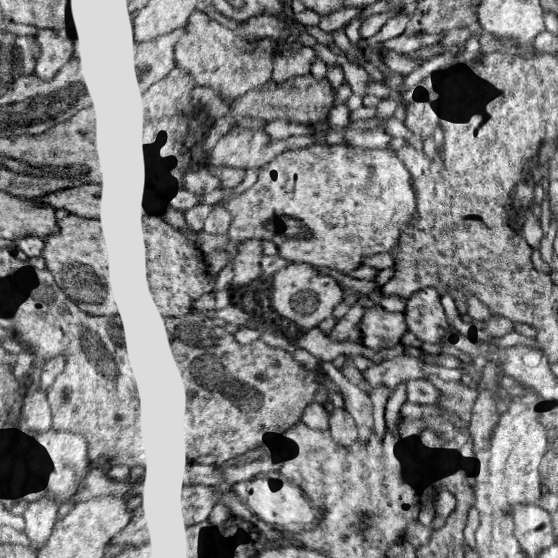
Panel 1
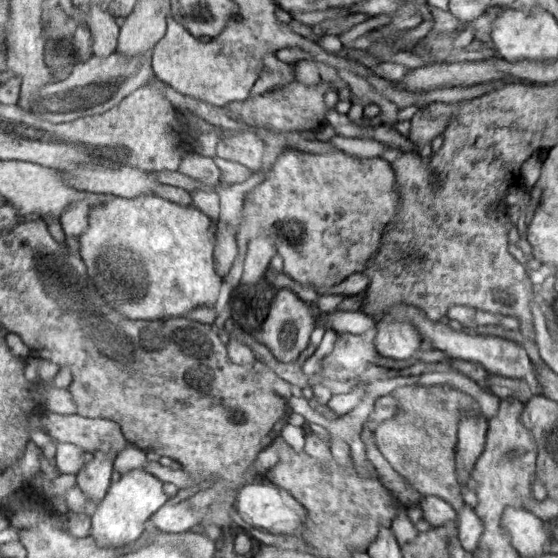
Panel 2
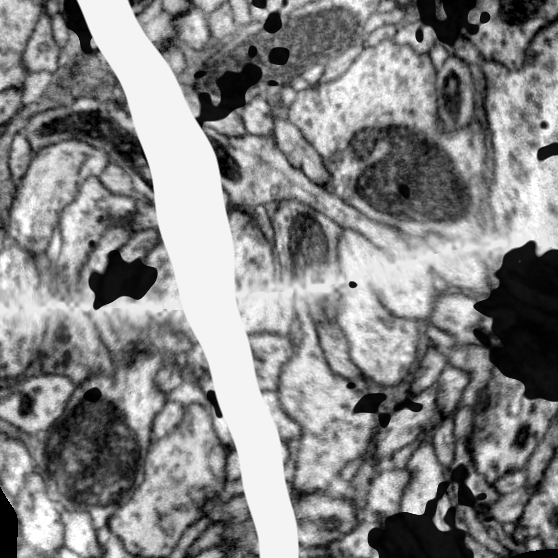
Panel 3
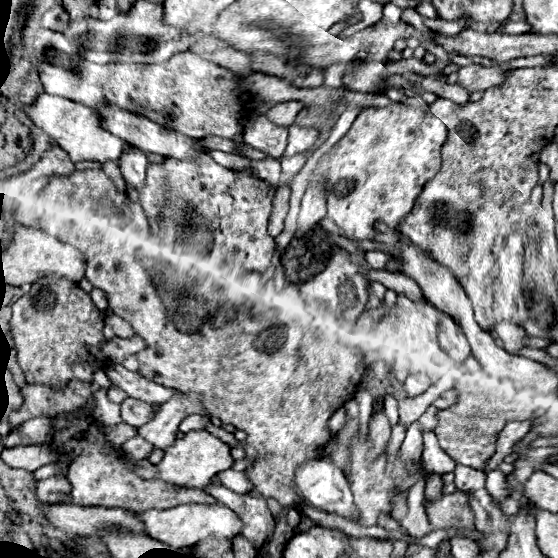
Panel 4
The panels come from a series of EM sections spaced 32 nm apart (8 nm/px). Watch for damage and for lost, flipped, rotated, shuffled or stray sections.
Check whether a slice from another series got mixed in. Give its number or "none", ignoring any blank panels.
3

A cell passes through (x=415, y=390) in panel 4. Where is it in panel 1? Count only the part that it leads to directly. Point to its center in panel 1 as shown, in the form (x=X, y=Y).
(x=388, y=374)

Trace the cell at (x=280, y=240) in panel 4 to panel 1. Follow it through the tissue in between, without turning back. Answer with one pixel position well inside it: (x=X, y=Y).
(x=337, y=205)

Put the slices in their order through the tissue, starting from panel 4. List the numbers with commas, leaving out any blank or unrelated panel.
4, 2, 1

